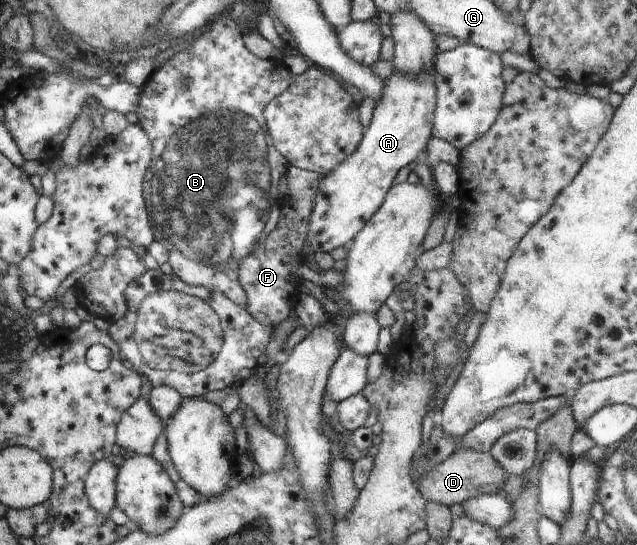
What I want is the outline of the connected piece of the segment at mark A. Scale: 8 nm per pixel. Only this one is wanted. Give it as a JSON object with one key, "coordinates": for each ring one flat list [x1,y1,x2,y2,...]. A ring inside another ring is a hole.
{"coordinates":[[433,68,410,77,398,72,385,82,385,92,374,110,370,125,364,130,359,149,335,170,322,176,311,213,308,239,313,252,330,252,353,242,360,230,383,206,386,192,400,172,428,144,435,113,435,79]]}

